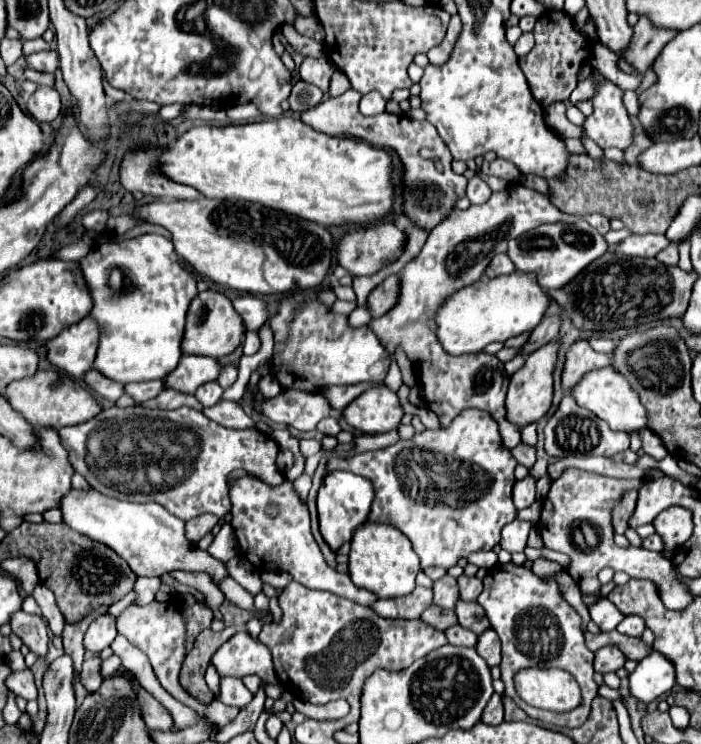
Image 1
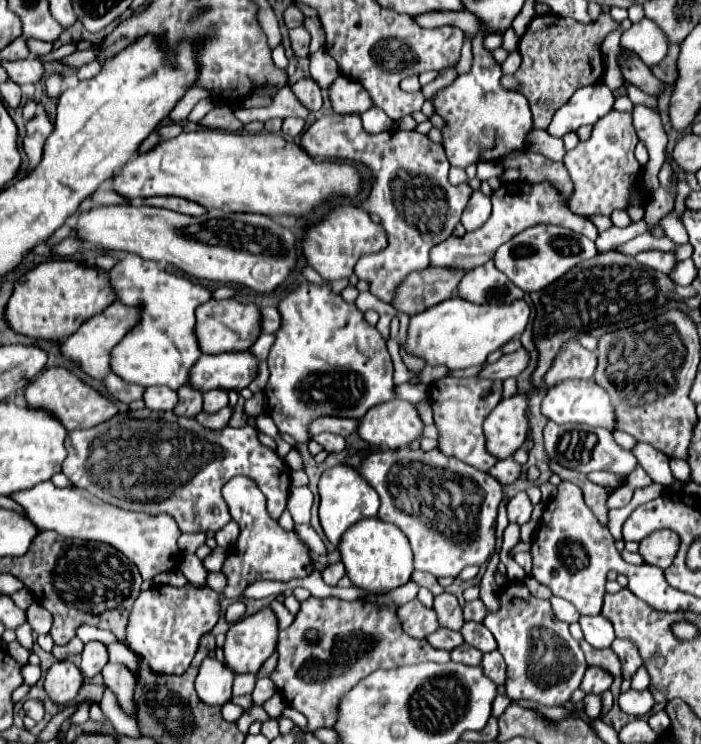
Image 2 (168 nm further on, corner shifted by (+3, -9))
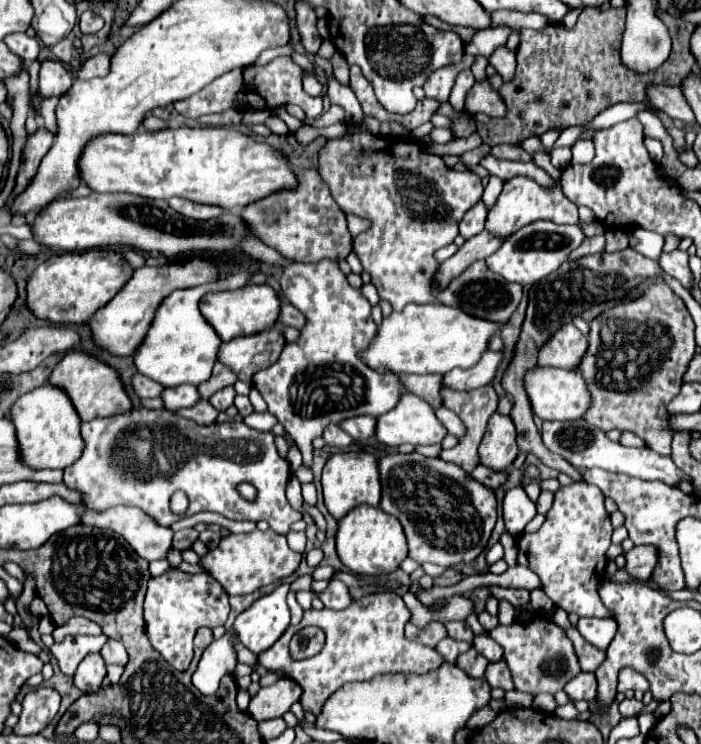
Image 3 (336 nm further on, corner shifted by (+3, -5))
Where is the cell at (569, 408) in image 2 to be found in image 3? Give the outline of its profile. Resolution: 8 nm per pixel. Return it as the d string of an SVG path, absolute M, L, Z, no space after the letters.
M536 366L524 374L524 390L530 400L530 408L534 416L540 420L578 420L588 408L588 388L584 386L584 378L576 374L576 370L564 368L542 368Z

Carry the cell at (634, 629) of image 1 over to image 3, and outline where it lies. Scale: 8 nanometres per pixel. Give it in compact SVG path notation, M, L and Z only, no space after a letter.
M624 668L620 672L620 678L618 678L618 692L624 692L624 694L630 694L630 692L648 692L650 684L648 680L644 680L636 670L632 668Z

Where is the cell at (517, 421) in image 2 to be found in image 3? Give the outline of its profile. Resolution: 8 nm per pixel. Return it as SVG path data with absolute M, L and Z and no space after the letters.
M492 414L488 422L488 430L478 448L480 464L492 468L494 472L506 472L518 456L516 446L516 430L512 426L510 416Z

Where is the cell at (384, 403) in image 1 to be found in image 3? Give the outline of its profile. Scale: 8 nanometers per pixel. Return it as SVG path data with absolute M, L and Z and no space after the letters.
M402 396L400 402L388 412L378 418L376 424L376 440L388 448L398 448L400 444L412 444L412 446L430 446L430 444L440 444L446 436L446 428L442 422L436 418L434 408L420 400L418 396Z

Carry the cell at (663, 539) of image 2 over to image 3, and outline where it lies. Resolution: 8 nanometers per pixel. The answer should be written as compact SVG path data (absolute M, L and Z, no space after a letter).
M634 546L630 552L626 552L626 566L624 570L634 580L648 580L652 570L656 566L656 550L652 546Z

